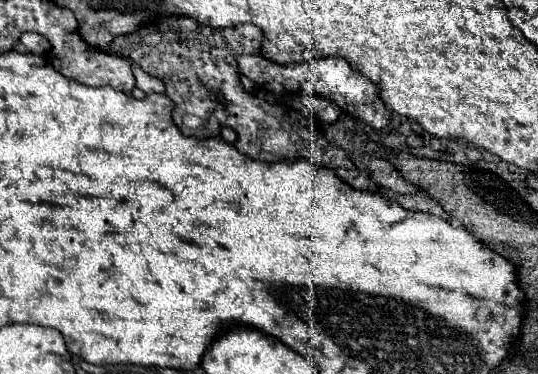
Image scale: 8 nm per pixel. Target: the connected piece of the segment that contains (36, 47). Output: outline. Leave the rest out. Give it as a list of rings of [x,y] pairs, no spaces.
[[[23,32],[23,34],[21,34],[21,42],[29,48],[31,54],[43,56],[43,54],[49,52],[49,42],[47,42],[41,34],[35,34],[35,32]]]

